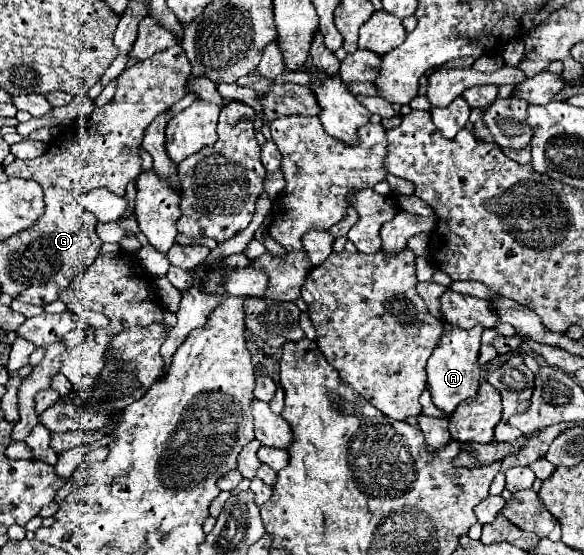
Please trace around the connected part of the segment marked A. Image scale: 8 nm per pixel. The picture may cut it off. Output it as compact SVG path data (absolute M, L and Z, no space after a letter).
M478 325L472 327L472 329L458 329L458 327L444 329L442 337L438 339L434 353L428 359L426 373L428 373L428 387L430 387L430 393L432 393L432 401L434 401L436 407L440 407L448 415L464 399L476 397L478 379L480 379L478 351L480 351L482 331L484 331L484 327L478 327Z

